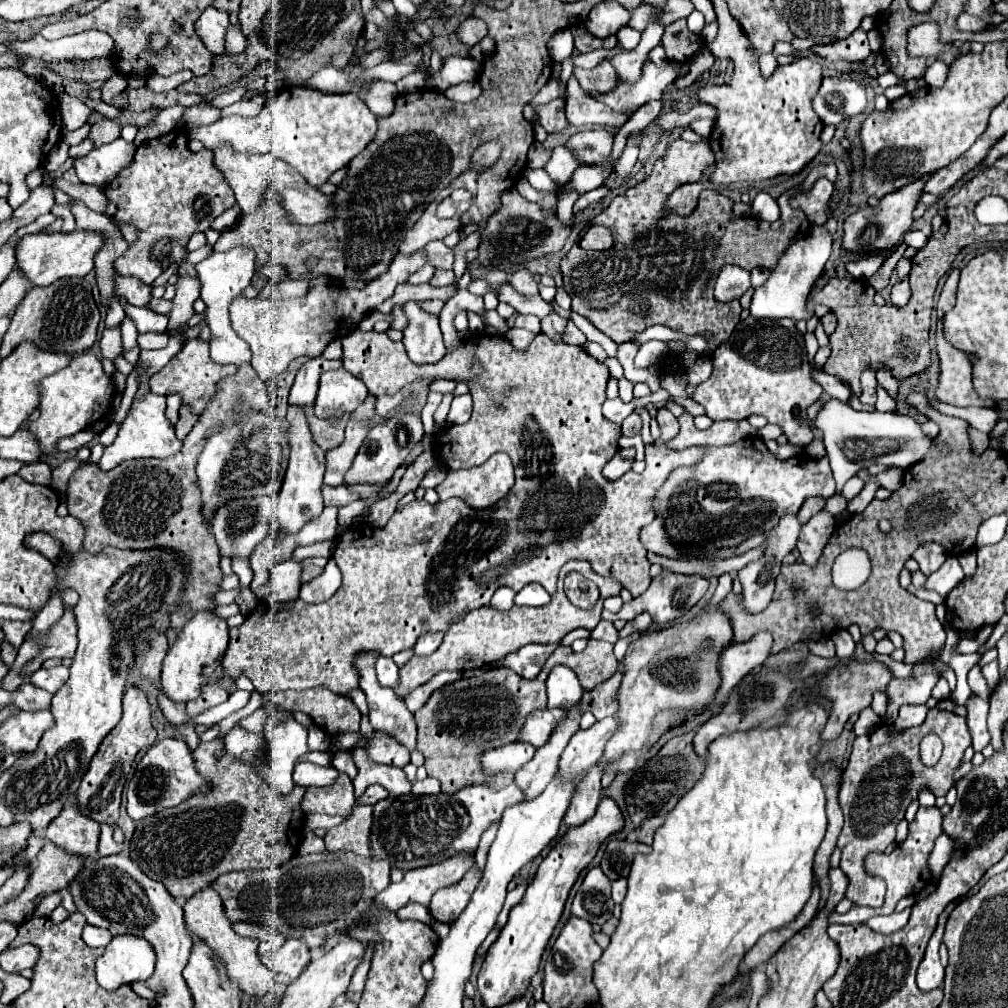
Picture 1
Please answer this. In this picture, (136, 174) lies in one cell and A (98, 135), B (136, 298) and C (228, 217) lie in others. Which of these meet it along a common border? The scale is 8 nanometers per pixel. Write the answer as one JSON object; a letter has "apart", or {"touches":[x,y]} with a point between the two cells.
{"A":"apart","B":{"touches":[133,276]},"C":{"touches":[221,213]}}

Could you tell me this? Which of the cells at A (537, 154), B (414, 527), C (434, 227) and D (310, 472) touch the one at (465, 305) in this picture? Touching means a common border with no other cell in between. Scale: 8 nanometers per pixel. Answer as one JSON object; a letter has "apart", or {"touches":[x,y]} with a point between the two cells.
{"A":"apart","B":{"touches":[454,346]},"C":"apart","D":"apart"}

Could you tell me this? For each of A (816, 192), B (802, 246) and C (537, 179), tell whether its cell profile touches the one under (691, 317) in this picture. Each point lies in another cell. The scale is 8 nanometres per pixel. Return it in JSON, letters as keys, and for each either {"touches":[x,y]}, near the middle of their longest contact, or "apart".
{"A":{"touches":[803,212]},"B":{"touches":[793,240]},"C":"apart"}

